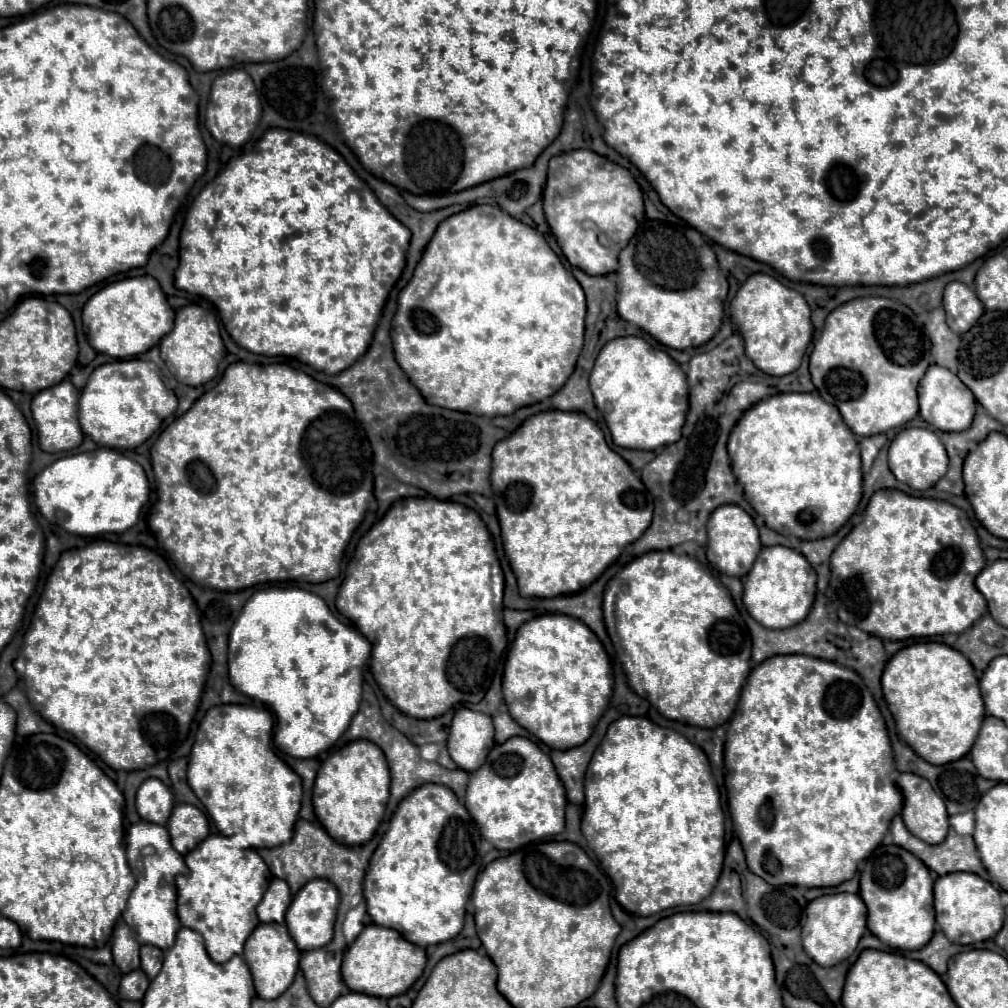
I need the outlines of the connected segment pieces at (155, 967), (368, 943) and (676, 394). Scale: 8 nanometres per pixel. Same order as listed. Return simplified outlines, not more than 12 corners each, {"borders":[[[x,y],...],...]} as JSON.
{"borders":[[[141,946],[141,968],[155,978],[163,966],[163,950]],[[369,924],[347,948],[353,992],[393,998],[425,968],[423,948]],[[639,336],[601,348],[589,376],[613,444],[679,440],[685,372]]]}

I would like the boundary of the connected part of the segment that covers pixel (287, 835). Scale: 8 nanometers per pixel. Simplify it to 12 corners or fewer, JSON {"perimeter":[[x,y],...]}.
{"perimeter":[[211,708],[187,784],[231,848],[291,842],[301,778],[271,712]]}

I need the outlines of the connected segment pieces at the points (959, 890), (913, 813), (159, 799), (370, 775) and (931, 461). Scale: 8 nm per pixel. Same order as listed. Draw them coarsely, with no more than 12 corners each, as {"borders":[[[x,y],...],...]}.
{"borders":[[[971,872],[937,878],[935,930],[955,944],[995,936],[999,892]],[[899,774],[901,818],[927,844],[945,840],[945,802],[917,774]],[[157,778],[137,790],[137,812],[153,824],[167,824],[171,790]],[[353,740],[319,768],[313,806],[333,840],[373,838],[389,798],[381,748]],[[905,428],[891,440],[899,482],[927,490],[947,472],[933,430]]]}

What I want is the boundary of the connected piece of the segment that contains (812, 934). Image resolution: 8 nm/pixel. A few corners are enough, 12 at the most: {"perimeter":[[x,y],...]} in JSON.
{"perimeter":[[859,894],[807,904],[803,948],[819,966],[855,952],[867,906]]}

